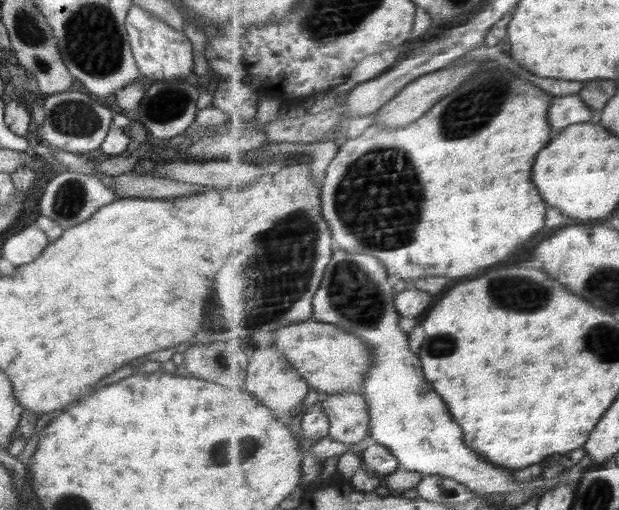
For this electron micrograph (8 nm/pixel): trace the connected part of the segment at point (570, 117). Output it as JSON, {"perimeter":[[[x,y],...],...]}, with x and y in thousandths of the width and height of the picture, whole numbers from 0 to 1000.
{"perimeter":[[[939,188],[900,192],[897,212],[890,212],[890,243],[897,243],[897,267],[926,243],[952,239],[958,227],[961,220],[945,204]]]}

